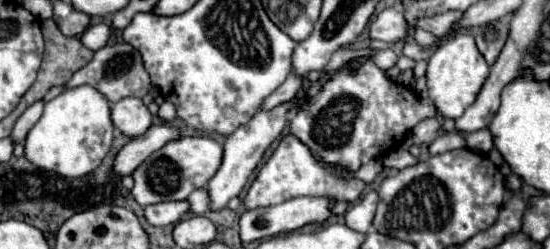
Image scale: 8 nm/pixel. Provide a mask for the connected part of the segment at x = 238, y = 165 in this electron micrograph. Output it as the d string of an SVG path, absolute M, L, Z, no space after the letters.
M287 102L287 104L281 104L279 108L273 108L271 112L257 112L247 124L239 126L235 130L235 134L231 134L227 138L227 142L225 142L225 154L223 154L223 164L217 170L217 174L205 186L205 190L209 194L209 210L213 210L213 212L223 210L223 208L227 208L227 202L231 198L239 196L239 192L247 184L249 176L253 174L253 170L261 162L267 146L283 132L289 110L297 110L297 104Z

